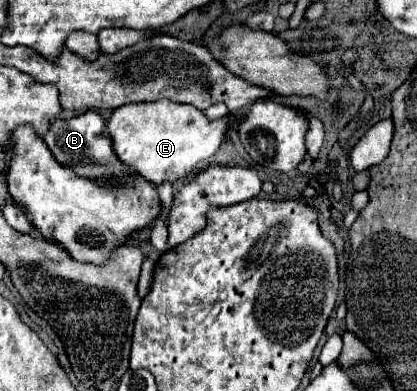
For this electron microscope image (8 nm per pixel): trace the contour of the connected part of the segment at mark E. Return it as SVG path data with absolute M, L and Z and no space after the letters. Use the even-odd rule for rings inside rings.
M159 99L155 103L125 103L115 109L105 121L103 135L113 139L117 159L135 167L153 185L159 185L163 181L175 183L177 179L185 179L195 167L209 161L221 145L227 123L229 117L209 121L203 111L191 105Z

